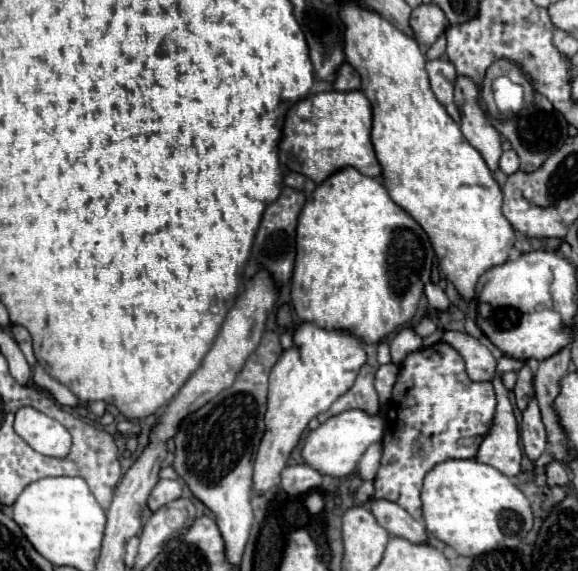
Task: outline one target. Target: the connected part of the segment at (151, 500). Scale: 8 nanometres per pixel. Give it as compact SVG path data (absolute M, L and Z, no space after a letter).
M160 479L156 483L156 487L152 489L150 497L148 497L148 507L150 507L150 511L158 511L160 507L164 507L166 503L178 499L180 495L182 495L182 483L180 481Z

